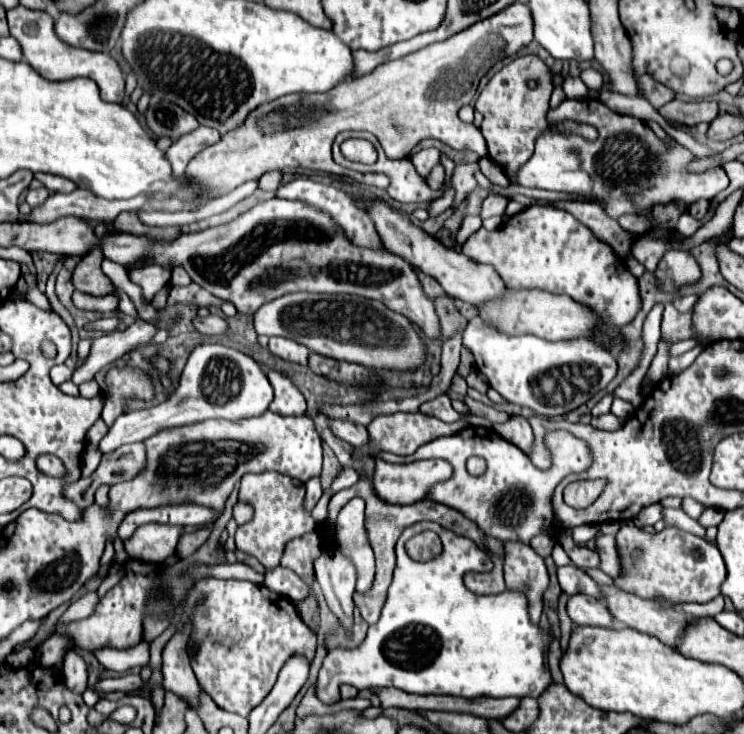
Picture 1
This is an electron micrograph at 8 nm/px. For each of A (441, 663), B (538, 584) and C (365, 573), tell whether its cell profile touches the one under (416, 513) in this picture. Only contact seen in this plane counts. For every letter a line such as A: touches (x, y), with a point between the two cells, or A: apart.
A: touches (395, 553)
B: touches (503, 558)
C: touches (370, 545)

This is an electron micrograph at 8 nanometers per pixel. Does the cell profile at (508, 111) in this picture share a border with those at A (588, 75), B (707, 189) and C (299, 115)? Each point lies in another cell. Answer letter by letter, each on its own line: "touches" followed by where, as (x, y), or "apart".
A: apart
B: touches (559, 133)
C: touches (485, 141)

